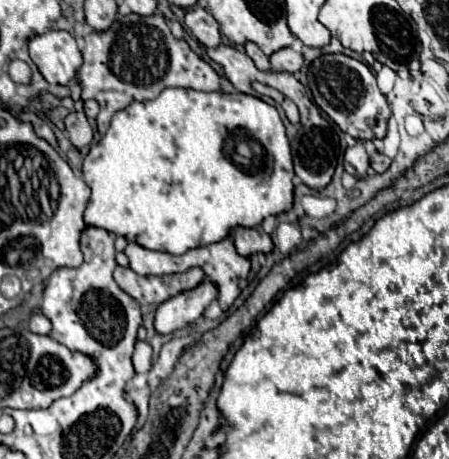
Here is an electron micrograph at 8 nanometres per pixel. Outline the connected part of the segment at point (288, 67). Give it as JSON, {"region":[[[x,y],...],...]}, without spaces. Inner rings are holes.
{"region":[[[282,48],[278,52],[274,52],[270,56],[270,64],[276,72],[288,72],[288,74],[296,74],[302,64],[304,64],[304,58],[300,52],[296,52],[294,48]]]}

